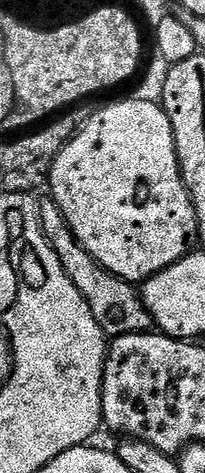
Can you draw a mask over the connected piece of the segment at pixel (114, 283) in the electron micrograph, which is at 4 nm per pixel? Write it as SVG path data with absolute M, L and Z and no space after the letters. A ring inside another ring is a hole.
M51 198L39 201L40 225L44 231L44 237L50 242L54 254L58 254L58 262L62 262L62 270L66 270L66 278L78 286L78 294L86 298L86 306L90 306L90 314L94 314L94 322L102 326L105 337L115 338L126 334L138 334L149 331L153 327L152 316L148 307L144 305L144 297L137 285L129 280L118 278L106 266L102 266L93 256L87 252L74 238L62 210Z

